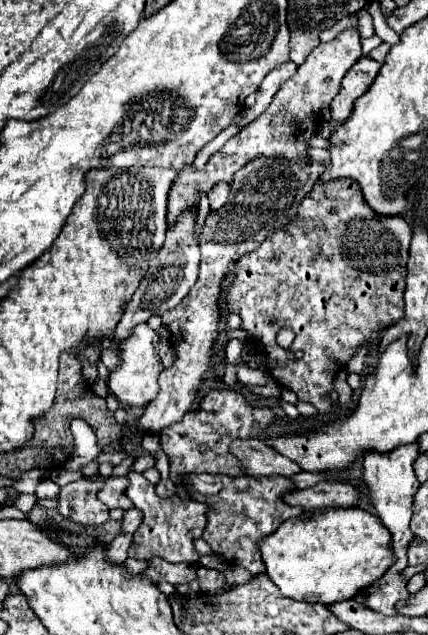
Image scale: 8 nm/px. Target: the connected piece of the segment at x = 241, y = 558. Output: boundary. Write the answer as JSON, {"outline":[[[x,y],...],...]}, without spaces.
{"outline":[[[201,473],[192,474],[192,480],[188,480],[188,488],[192,488],[194,500],[210,506],[208,524],[202,538],[212,548],[212,552],[222,556],[228,564],[246,568],[254,576],[266,572],[266,566],[258,550],[260,540],[270,536],[284,520],[306,514],[304,508],[290,506],[284,502],[284,494],[296,490],[290,478],[250,476],[248,488],[234,492],[234,478],[225,474]]]}

